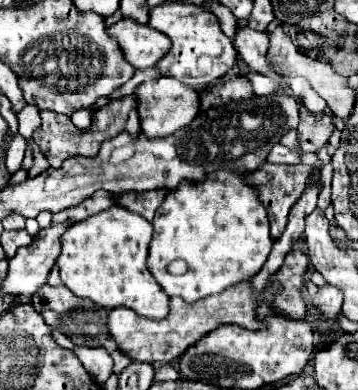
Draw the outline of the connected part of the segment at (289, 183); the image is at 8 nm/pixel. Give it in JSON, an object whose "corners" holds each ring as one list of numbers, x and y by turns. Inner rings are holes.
{"corners":[[266,162,260,170,256,170,254,174,246,176,246,182,258,192,260,202,264,204,266,212,268,212,268,220,270,220,270,234,272,240,280,238,280,232,284,232,286,222,288,222,288,212,294,206,294,202,302,196,302,192,306,190,308,182,314,180,314,184,322,190,322,182,320,182,320,170,306,166,306,164,296,164,296,166,284,166,284,164,270,164]]}

